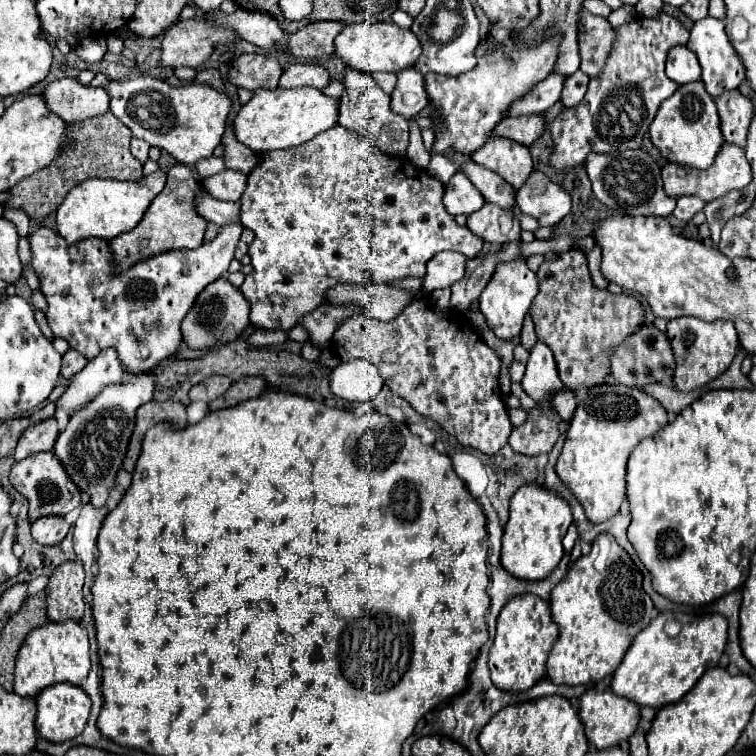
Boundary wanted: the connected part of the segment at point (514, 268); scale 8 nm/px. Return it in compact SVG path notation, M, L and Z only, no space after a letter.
M513 259L507 263L499 263L493 277L487 283L487 289L479 297L479 311L485 315L493 333L501 339L513 339L521 333L523 317L527 315L535 295L537 295L537 275L527 267L525 259Z

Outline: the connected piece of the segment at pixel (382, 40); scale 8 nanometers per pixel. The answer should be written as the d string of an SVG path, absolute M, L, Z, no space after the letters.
M353 23L343 25L341 33L335 37L335 59L343 61L351 69L361 69L367 73L391 71L397 73L405 67L415 65L421 55L421 43L411 29L401 29L395 23Z

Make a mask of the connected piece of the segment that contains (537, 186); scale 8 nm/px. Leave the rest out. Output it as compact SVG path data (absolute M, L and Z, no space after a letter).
M533 171L517 191L517 205L525 215L539 221L541 227L557 225L571 209L569 191L551 181L541 171Z

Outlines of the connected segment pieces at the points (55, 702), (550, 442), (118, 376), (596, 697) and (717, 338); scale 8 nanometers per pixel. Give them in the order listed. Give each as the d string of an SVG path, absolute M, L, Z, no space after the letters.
M57 683L37 695L37 731L41 737L63 743L81 735L91 701L79 685Z
M545 397L527 411L527 421L511 431L509 445L521 455L549 453L561 435L561 423L561 417L551 407L551 399Z
M105 349L105 353L99 353L93 361L85 365L69 383L69 389L65 389L61 401L57 401L57 413L67 415L67 419L77 413L77 409L83 409L97 393L101 393L107 385L121 385L123 381L123 369L117 359L115 349Z
M589 689L581 695L581 705L579 705L579 717L585 727L587 739L597 747L597 749L609 749L613 745L619 745L621 741L629 739L639 723L639 705L615 695L613 691L597 691Z
M679 317L671 319L667 325L667 337L671 341L677 369L673 375L673 383L679 391L693 391L703 387L705 383L719 377L733 361L739 341L737 331L731 321L701 321L697 317Z

